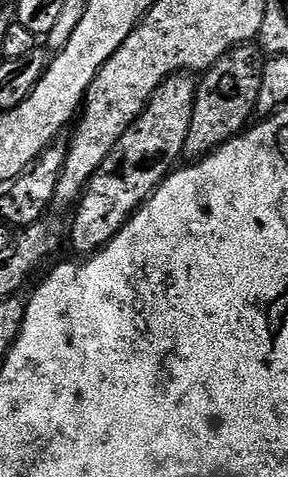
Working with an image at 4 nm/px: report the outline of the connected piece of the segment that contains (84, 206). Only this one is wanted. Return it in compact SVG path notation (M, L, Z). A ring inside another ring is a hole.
M188 72L175 73L168 77L161 84L149 105L139 115L139 119L130 129L115 143L111 155L99 167L99 171L90 179L89 184L85 186L84 193L79 198L79 204L76 206L77 218L71 225L71 237L77 245L93 245L92 247L104 247L110 239L120 231L129 221L129 218L157 192L157 188L164 183L166 177L174 172L177 160L182 160L187 135L191 127L191 115L193 114L193 104L197 98L198 82L192 81Z

